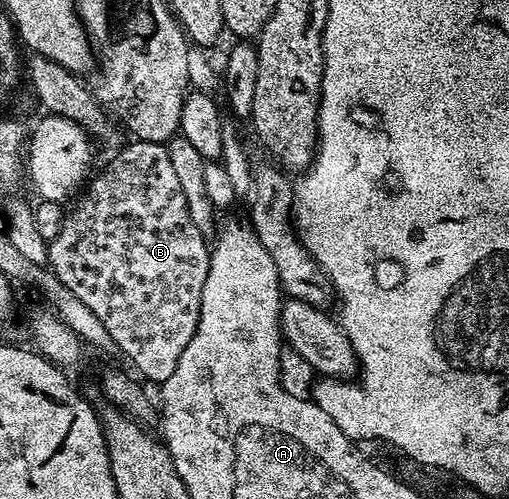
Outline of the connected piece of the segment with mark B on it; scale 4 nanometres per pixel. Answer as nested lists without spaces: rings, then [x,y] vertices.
[[[138,139],[132,140],[130,143],[132,145],[125,146],[108,163],[104,173],[97,174],[98,172],[96,172],[86,182],[85,188],[82,190],[83,198],[76,203],[72,213],[70,210],[64,216],[61,231],[57,231],[57,235],[49,242],[48,266],[55,272],[57,279],[61,279],[61,283],[65,283],[65,287],[69,287],[69,291],[73,291],[73,295],[77,295],[77,299],[81,299],[81,303],[85,303],[85,307],[89,307],[89,311],[93,311],[93,315],[97,315],[97,319],[101,319],[101,323],[105,323],[105,331],[109,331],[109,335],[113,335],[113,343],[117,343],[119,353],[127,356],[139,368],[138,376],[144,382],[162,383],[165,379],[169,379],[169,375],[173,375],[173,370],[177,367],[177,359],[181,359],[181,351],[185,351],[185,347],[189,347],[189,339],[193,339],[193,335],[197,331],[197,319],[201,315],[201,291],[205,291],[205,275],[209,275],[211,255],[208,238],[197,227],[197,223],[193,223],[193,219],[189,219],[185,191],[181,191],[181,179],[177,179],[177,174],[173,172],[173,163],[169,160],[166,144]]]

